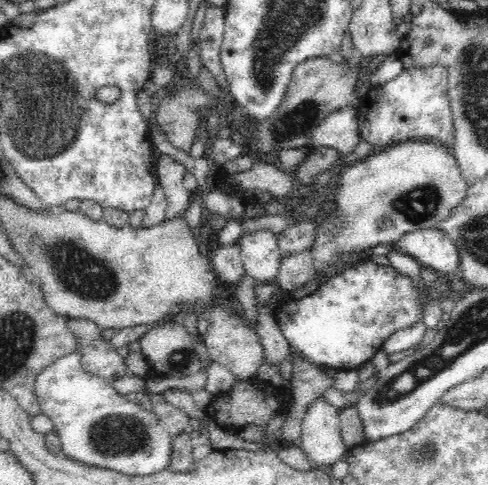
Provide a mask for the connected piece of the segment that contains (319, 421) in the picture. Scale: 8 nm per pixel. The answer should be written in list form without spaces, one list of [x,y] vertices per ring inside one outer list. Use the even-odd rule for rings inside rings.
[[[324,395],[308,407],[299,446],[312,465],[330,466],[346,456],[339,414],[340,410],[326,402]]]

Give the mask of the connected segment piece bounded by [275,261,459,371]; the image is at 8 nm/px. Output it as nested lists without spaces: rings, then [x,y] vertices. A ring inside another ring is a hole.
[[[372,261],[358,266],[346,267],[338,274],[318,287],[309,296],[295,300],[292,296],[276,308],[276,322],[290,347],[294,347],[301,354],[308,357],[310,362],[328,369],[351,370],[358,369],[367,361],[371,361],[374,354],[383,348],[383,342],[393,333],[412,327],[424,319],[423,307],[425,299],[438,301],[440,297],[458,300],[458,292],[454,292],[450,285],[452,277],[438,275],[435,286],[425,285],[420,289],[412,278],[403,275],[390,265],[378,265]]]

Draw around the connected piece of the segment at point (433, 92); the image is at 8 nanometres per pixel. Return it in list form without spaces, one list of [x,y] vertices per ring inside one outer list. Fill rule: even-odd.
[[[444,67],[425,69],[403,68],[402,72],[382,84],[375,85],[359,104],[358,132],[360,140],[385,148],[410,138],[429,137],[435,142],[453,147],[451,97],[448,95],[448,70]]]

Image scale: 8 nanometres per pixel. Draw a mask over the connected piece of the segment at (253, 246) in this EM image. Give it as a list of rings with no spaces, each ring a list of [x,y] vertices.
[[[267,229],[244,235],[239,240],[240,260],[245,272],[260,282],[270,282],[278,274],[282,253],[279,237]]]

